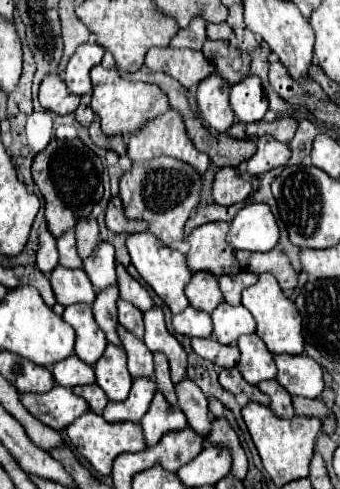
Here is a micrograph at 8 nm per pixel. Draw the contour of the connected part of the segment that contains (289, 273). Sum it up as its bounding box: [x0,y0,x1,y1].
[235,247,297,297]

